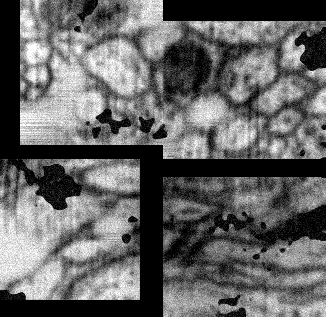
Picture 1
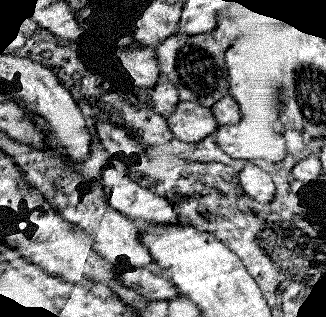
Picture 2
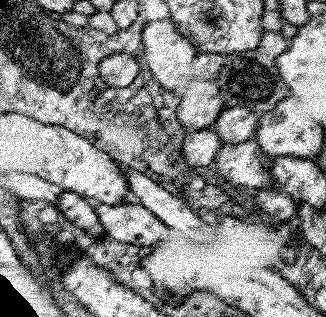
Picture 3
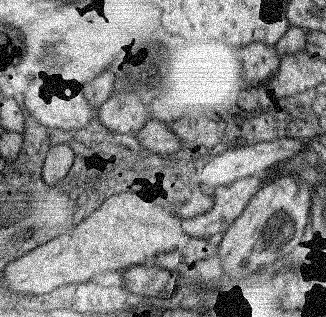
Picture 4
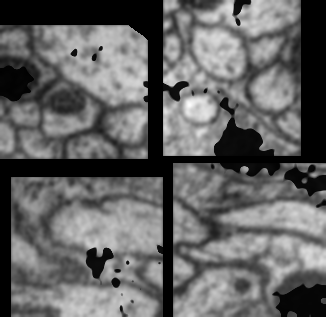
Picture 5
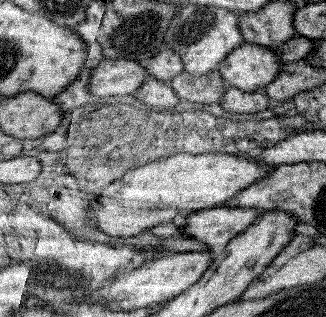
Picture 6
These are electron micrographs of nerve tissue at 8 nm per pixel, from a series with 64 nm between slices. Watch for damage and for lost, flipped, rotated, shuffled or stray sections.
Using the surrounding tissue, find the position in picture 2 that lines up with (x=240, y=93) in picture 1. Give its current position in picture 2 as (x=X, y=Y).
(x=144, y=28)

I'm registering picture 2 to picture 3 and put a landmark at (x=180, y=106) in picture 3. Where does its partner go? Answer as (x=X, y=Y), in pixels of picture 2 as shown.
(x=203, y=143)

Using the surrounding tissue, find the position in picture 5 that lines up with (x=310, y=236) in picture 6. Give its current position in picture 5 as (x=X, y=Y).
(x=260, y=316)

